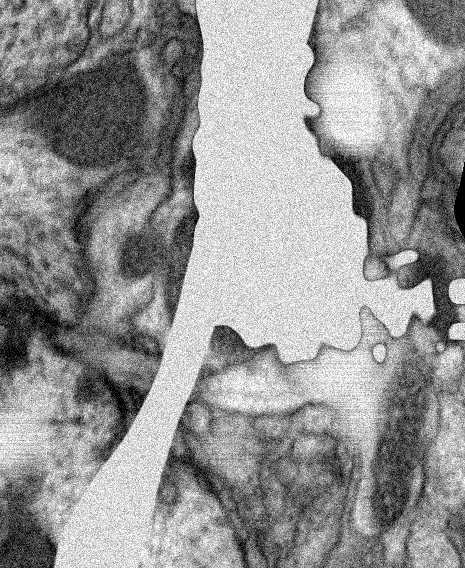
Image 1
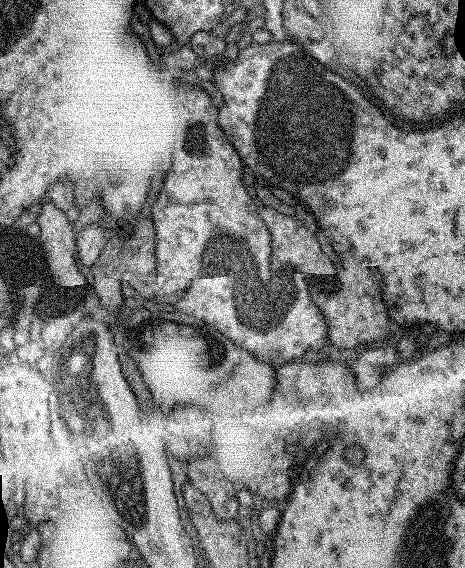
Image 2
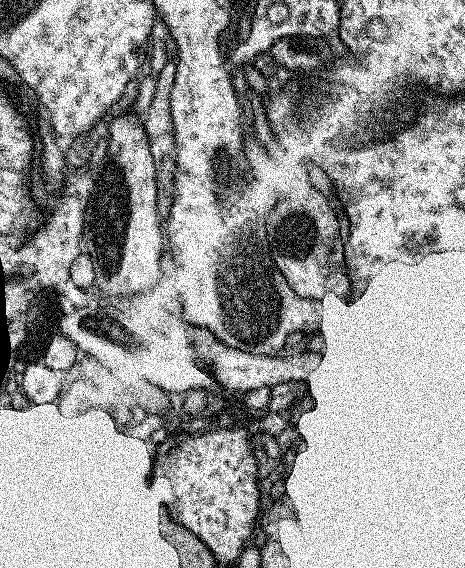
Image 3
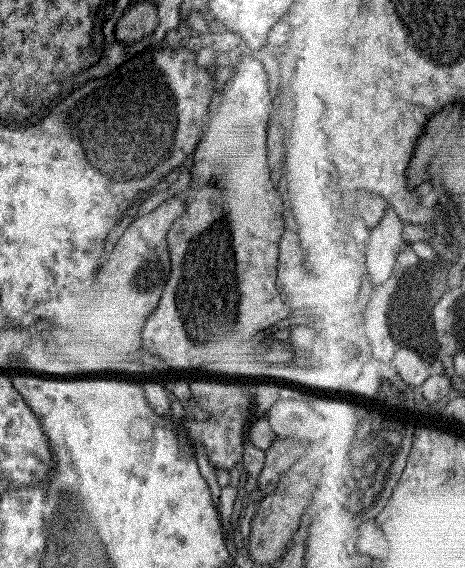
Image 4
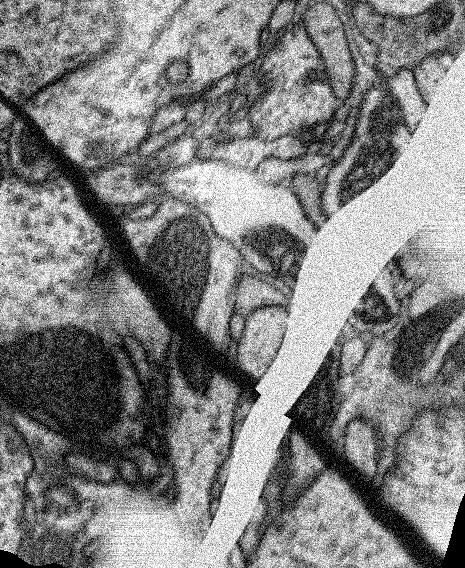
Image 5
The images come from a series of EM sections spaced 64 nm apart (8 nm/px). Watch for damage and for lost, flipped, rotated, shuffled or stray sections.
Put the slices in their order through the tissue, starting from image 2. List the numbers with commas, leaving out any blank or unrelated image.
2, 4, 1, 5, 3

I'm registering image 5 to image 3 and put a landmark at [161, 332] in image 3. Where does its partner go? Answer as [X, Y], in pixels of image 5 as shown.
[261, 230]

